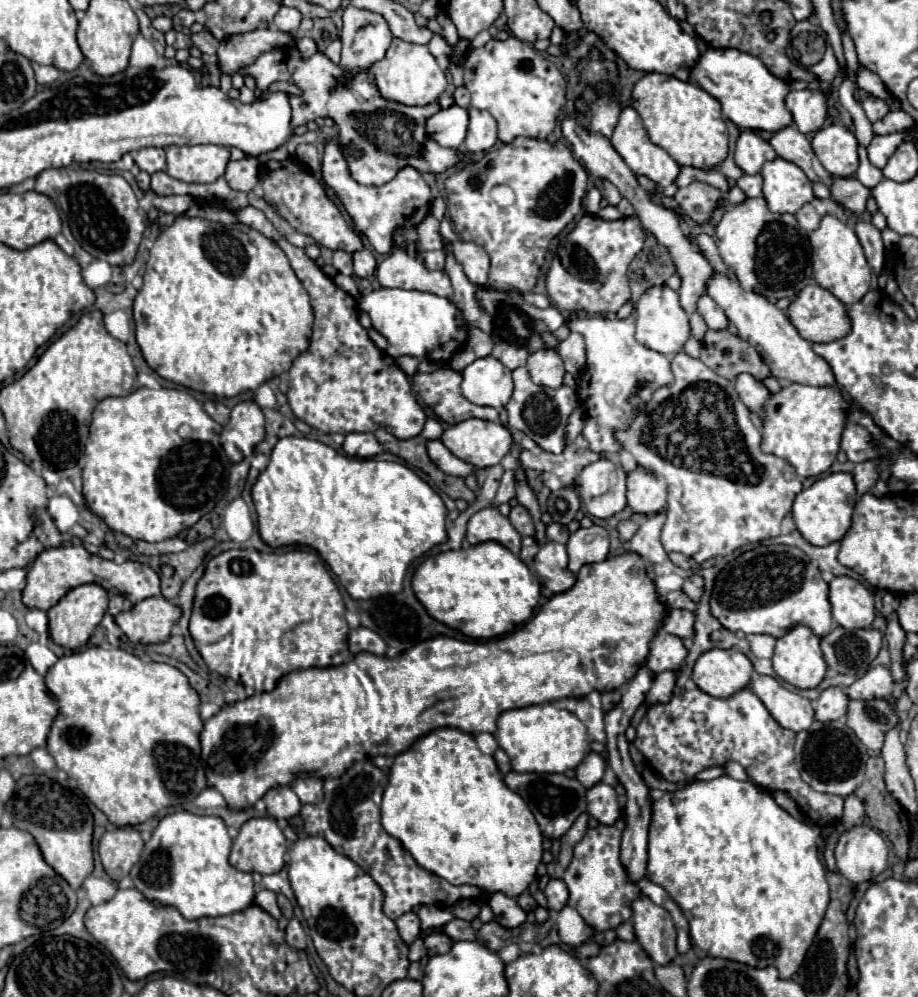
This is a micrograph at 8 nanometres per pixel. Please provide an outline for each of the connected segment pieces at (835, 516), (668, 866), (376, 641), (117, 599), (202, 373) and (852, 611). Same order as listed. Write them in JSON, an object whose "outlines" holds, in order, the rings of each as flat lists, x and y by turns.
{"outlines":[[[838,472,838,474,828,474,820,480,816,480,810,488,802,490,794,498,792,506,792,518,796,522,798,532,808,540,812,546,824,546,832,544,836,540,842,540,842,536,848,532,852,524,852,510,856,502,856,488,854,480,850,474]],[[720,776,714,780,696,780,686,784,680,790,674,792,664,792,660,798,652,800,652,818,650,818,650,840,648,840,648,866,646,872,650,880,658,886,662,886,672,900,682,908,684,916,688,918,690,924,690,938,692,942,704,950,708,956,718,956,726,960,736,960,754,968,766,968,774,966,780,972,780,978,790,978,802,964,816,930,824,918,826,906,828,906,828,884,826,884,826,872,824,864,818,856,818,838,820,838,820,828,818,826,808,826,796,818,792,818,788,812,784,812,774,798,768,794,768,790,752,784,752,782,740,782,730,776]],[[368,628,350,630,348,646,350,646,352,654,360,654,360,652,370,652,370,654,376,654,376,656,384,656,386,654,384,640,376,632,372,632]],[[112,594,110,596,110,606,108,606,108,612,114,616,114,614,118,614,118,612,122,612,122,610,130,610,132,608,132,604,130,604,130,600,126,598,126,596,122,596,122,594]],[[178,216,174,220,174,224,166,226,160,236,156,238,156,244,152,248,152,256,146,262,144,268,144,286,142,290,136,294,134,298,134,324,136,324,136,342,144,354,144,360,148,362,148,366,162,378,176,382,180,386,204,392,204,394,212,394,212,396,236,396,244,390,256,390,262,382,270,380,272,376,278,376,280,372,288,370,292,360,302,354,308,346,310,346,310,336,312,336,312,306,310,306,310,296,308,292,302,288,300,280,296,278,288,258,284,256,284,252,276,246,276,242,272,242,270,238,266,238,264,234,256,232,254,228,248,228,244,224,218,224,218,222,210,222,202,218,188,218,188,216]],[[836,576,830,582,830,604,834,620,848,630,870,628,876,616,874,594,848,576]]]}

